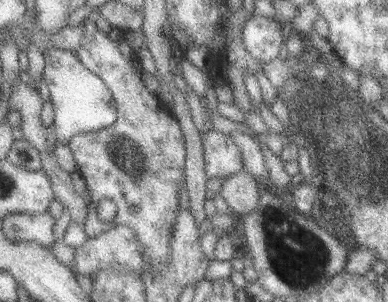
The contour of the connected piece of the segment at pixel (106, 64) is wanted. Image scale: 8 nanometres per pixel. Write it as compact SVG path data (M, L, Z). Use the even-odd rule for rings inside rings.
M86 18L81 22L81 41L73 53L77 61L91 74L103 81L105 88L110 92L116 107L116 118L110 129L95 130L92 132L74 135L66 144L81 179L88 189L86 194L91 204L87 210L87 219L84 221L86 237L95 237L111 226L124 225L133 233L134 239L140 245L147 257L148 270L156 272L166 266L168 260L168 237L179 207L178 193L184 179L185 145L178 121L172 116L169 108L159 97L151 95L141 81L141 69L132 59L123 57L108 35L96 29L94 18ZM109 199L115 205L115 215L110 222L102 222L97 218L98 201Z

